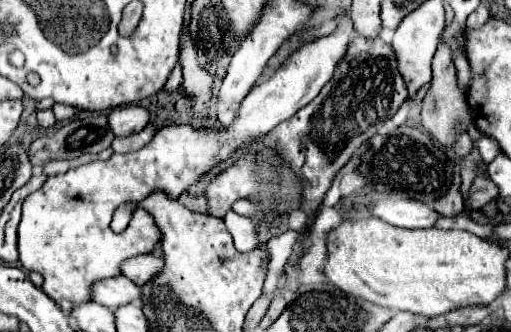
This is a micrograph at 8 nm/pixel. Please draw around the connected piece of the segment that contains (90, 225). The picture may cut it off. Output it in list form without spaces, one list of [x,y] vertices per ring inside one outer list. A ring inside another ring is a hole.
[[[337,16],[337,20],[339,26],[331,36],[301,46],[267,82],[253,86],[241,102],[237,118],[229,126],[165,126],[141,150],[113,154],[105,162],[95,160],[65,174],[49,176],[37,192],[25,198],[19,224],[19,260],[25,270],[35,270],[43,276],[43,292],[63,310],[63,314],[69,316],[75,306],[91,300],[93,282],[121,276],[123,260],[149,254],[155,244],[161,242],[161,230],[143,208],[133,212],[129,226],[121,234],[115,234],[109,222],[119,204],[145,200],[153,190],[165,192],[177,200],[213,166],[259,142],[277,124],[291,118],[319,94],[355,32],[349,18]]]

